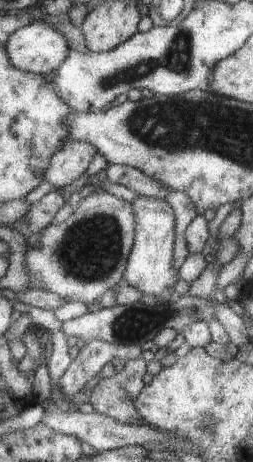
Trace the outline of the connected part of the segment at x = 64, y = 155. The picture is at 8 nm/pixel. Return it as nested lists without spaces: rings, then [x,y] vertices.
[[[67,139],[65,144],[51,156],[45,169],[43,180],[56,188],[61,188],[84,178],[87,164],[91,162],[97,149],[88,142]]]

